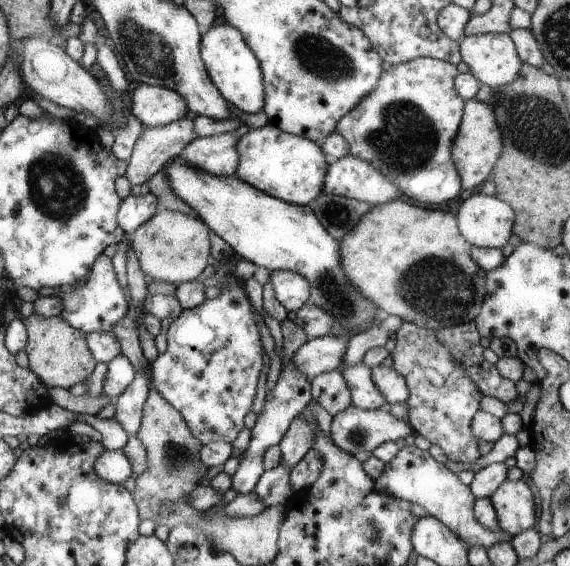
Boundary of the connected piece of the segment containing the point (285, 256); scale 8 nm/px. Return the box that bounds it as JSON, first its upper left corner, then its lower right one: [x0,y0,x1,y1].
[162,158,380,333]

